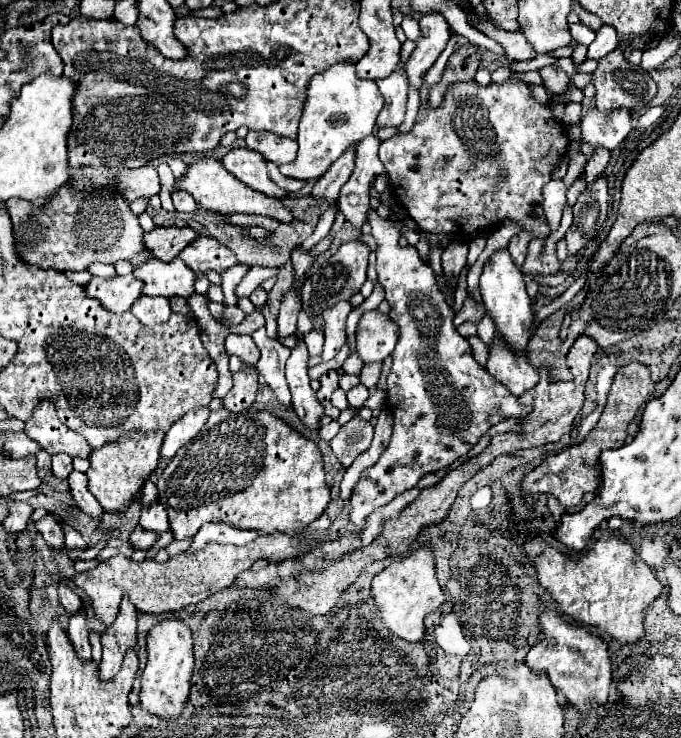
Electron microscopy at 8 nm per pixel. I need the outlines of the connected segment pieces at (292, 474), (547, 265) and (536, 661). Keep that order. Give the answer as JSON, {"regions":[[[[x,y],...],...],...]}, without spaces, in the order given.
{"regions":[[[[224,408],[210,412],[206,426],[188,442],[184,444],[178,454],[170,460],[170,464],[162,470],[162,474],[158,476],[158,502],[166,508],[168,518],[170,518],[170,530],[174,532],[174,540],[186,540],[192,538],[202,524],[206,522],[222,522],[222,524],[230,524],[234,528],[242,528],[242,530],[258,530],[264,534],[272,534],[272,532],[284,532],[284,534],[294,534],[294,532],[302,532],[310,522],[314,522],[318,516],[324,514],[328,502],[330,502],[330,490],[326,486],[326,472],[324,472],[324,464],[322,464],[322,454],[316,446],[316,442],[306,440],[304,436],[300,436],[294,428],[290,428],[286,422],[282,422],[280,418],[276,418],[270,412],[256,412],[256,410],[246,410],[242,414],[232,414],[226,412]]],[[[532,240],[528,246],[528,256],[522,266],[524,274],[530,276],[550,276],[560,272],[560,262],[556,258],[554,240]]],[[[544,612],[540,616],[544,638],[530,648],[526,656],[526,666],[532,672],[546,672],[552,686],[564,694],[566,702],[576,710],[588,714],[592,708],[606,704],[612,684],[612,664],[608,646],[602,638],[566,624],[556,612]]]]}

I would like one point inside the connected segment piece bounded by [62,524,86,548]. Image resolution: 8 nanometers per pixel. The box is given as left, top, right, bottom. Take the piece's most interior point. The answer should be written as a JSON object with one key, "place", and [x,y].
{"place":[73,539]}

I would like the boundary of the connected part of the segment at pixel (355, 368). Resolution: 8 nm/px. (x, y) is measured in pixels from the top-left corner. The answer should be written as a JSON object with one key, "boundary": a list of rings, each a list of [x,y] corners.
{"boundary":[[[356,353],[352,355],[355,356],[349,356],[343,363],[342,368],[347,374],[359,376],[361,369],[364,366],[364,362],[362,362],[360,357]]]}

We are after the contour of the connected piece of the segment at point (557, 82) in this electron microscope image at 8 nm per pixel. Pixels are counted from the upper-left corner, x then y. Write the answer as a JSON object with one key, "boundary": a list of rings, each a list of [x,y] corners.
{"boundary":[[[546,66],[540,70],[542,76],[542,84],[550,94],[562,94],[566,92],[568,86],[568,78],[566,72],[562,72],[558,66]]]}

